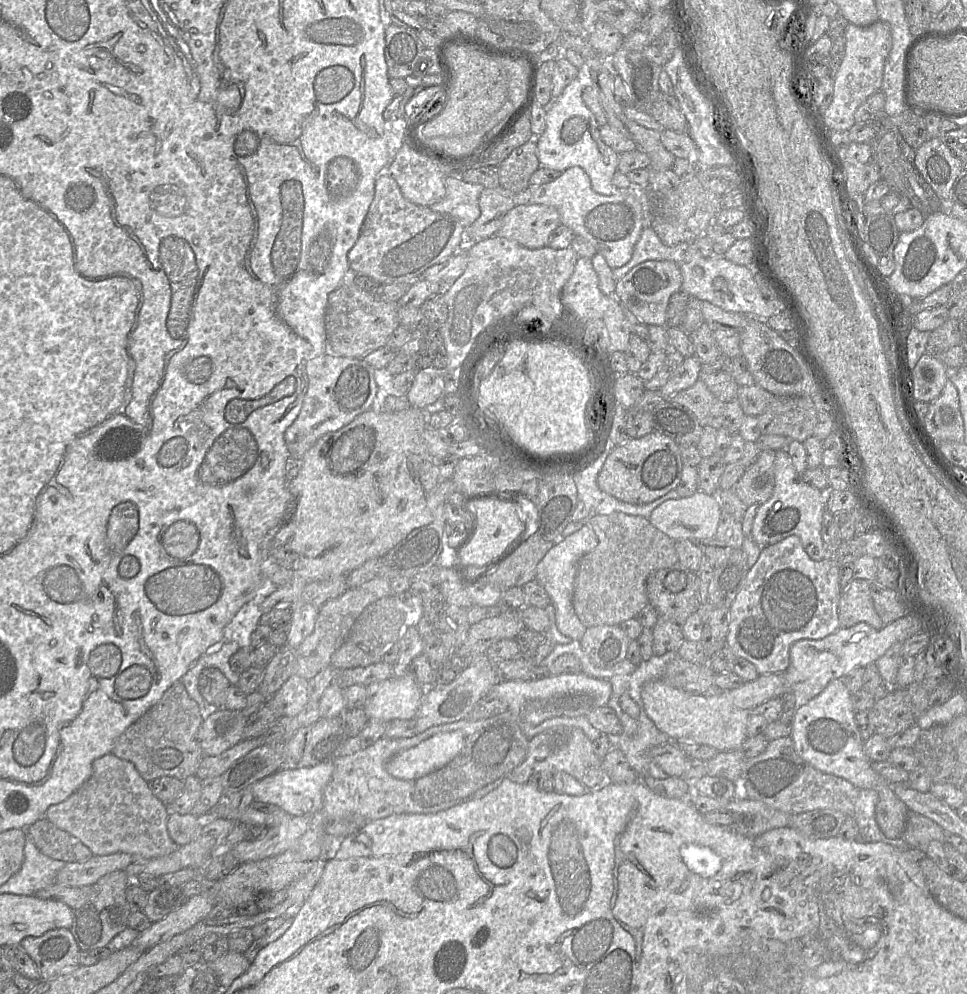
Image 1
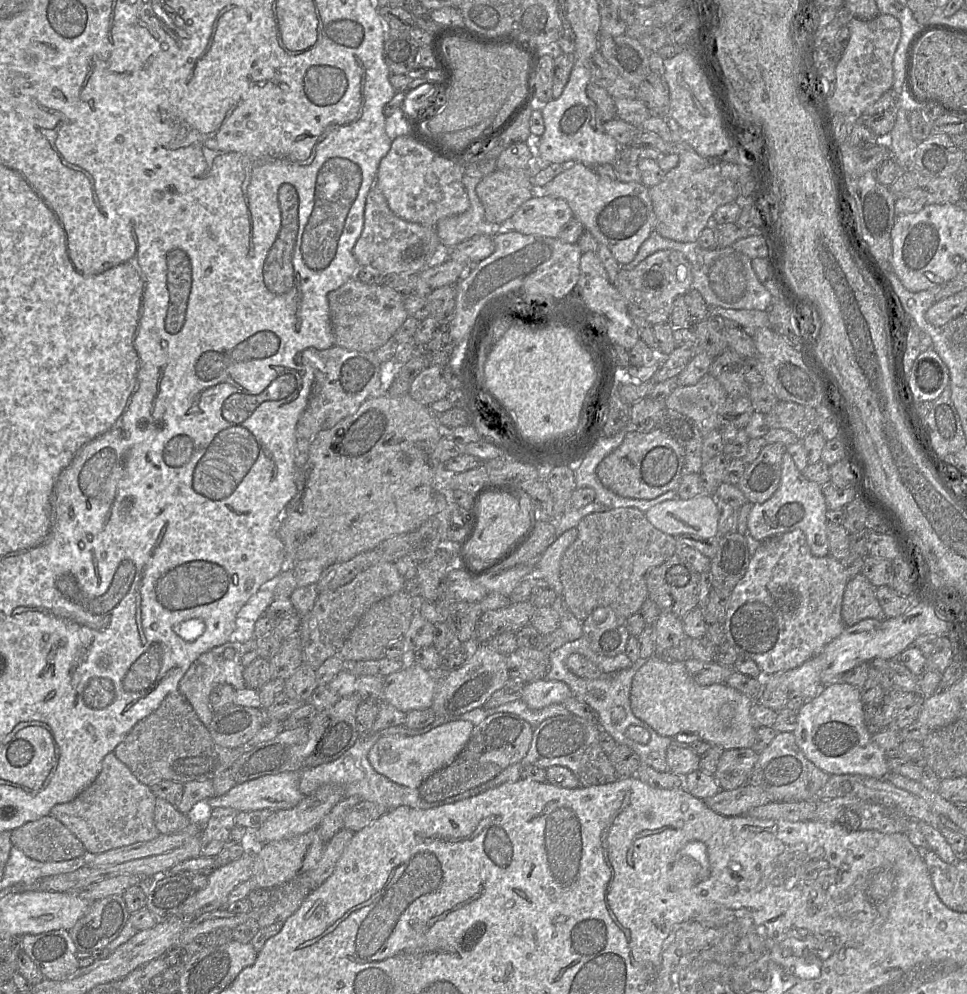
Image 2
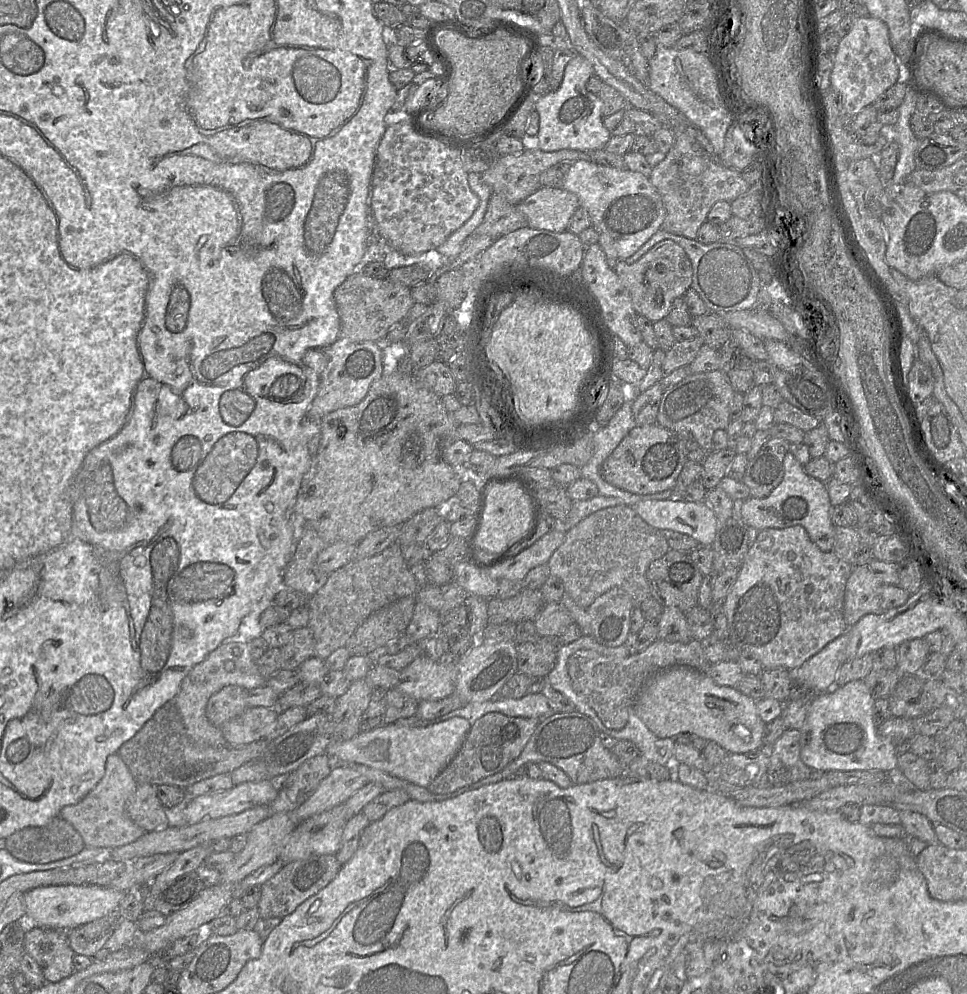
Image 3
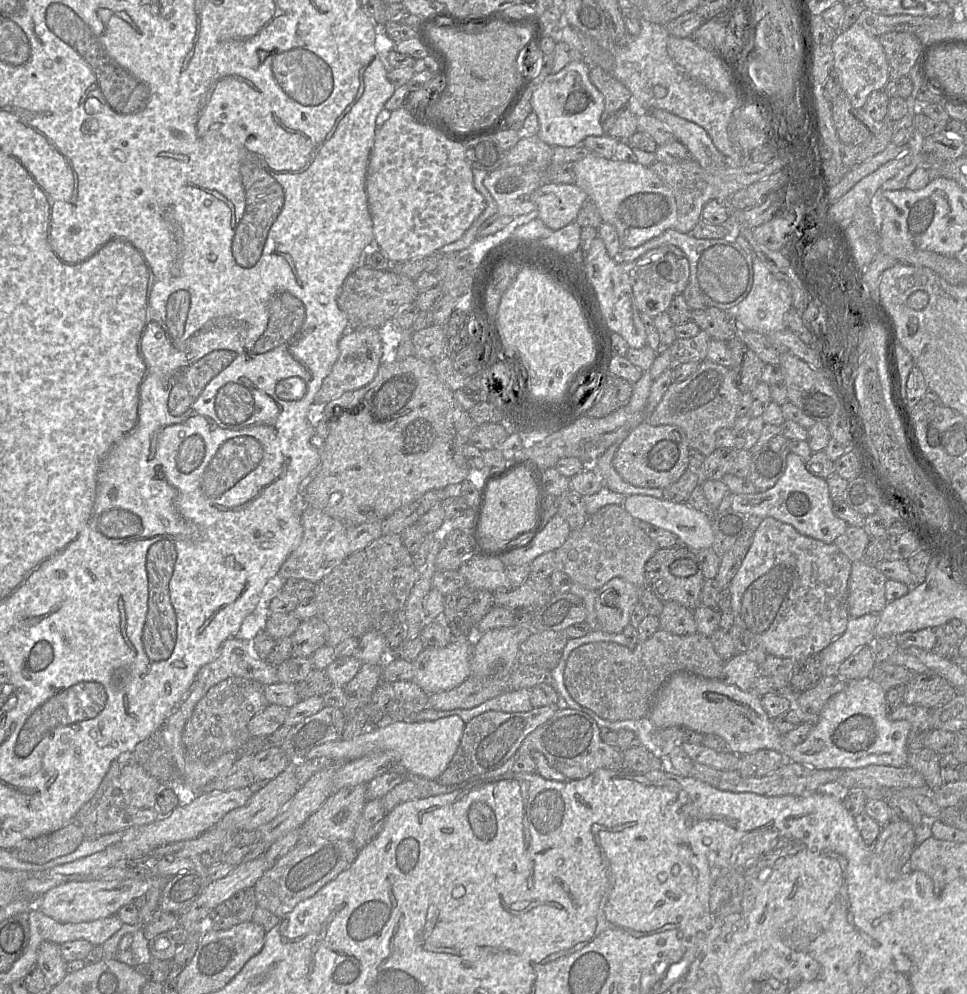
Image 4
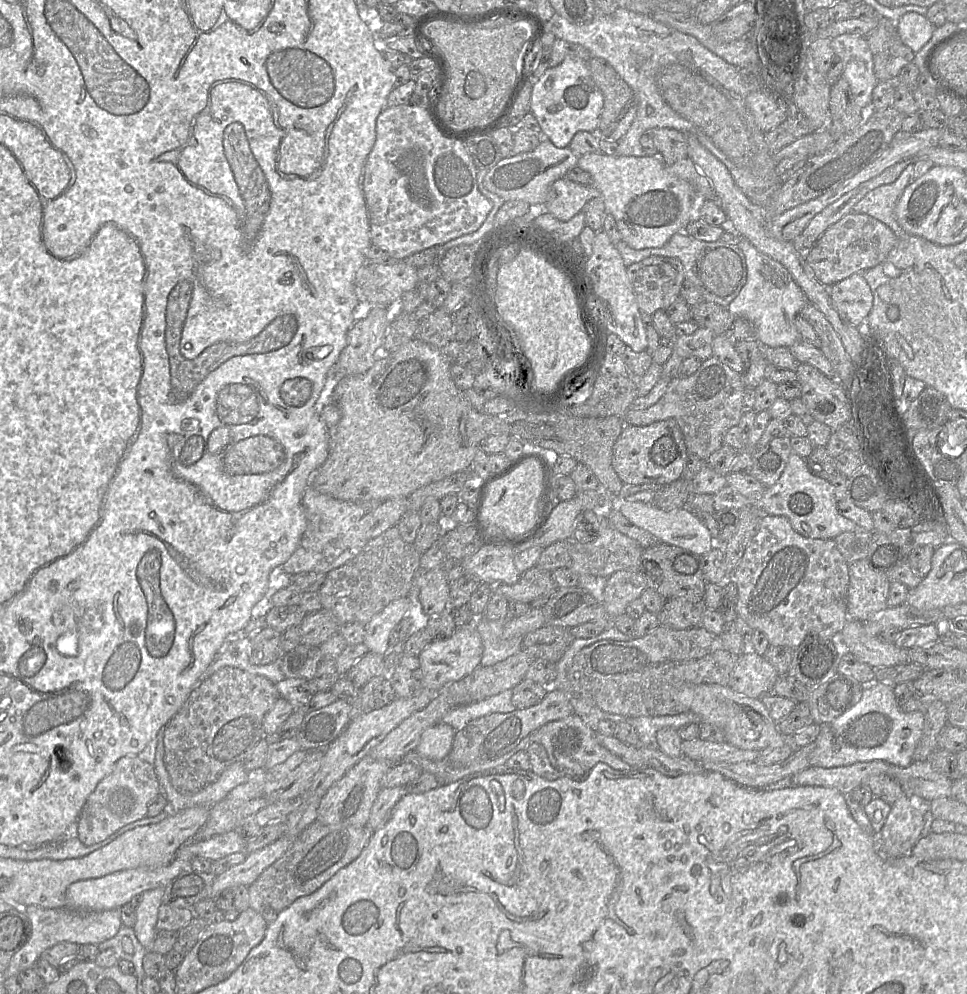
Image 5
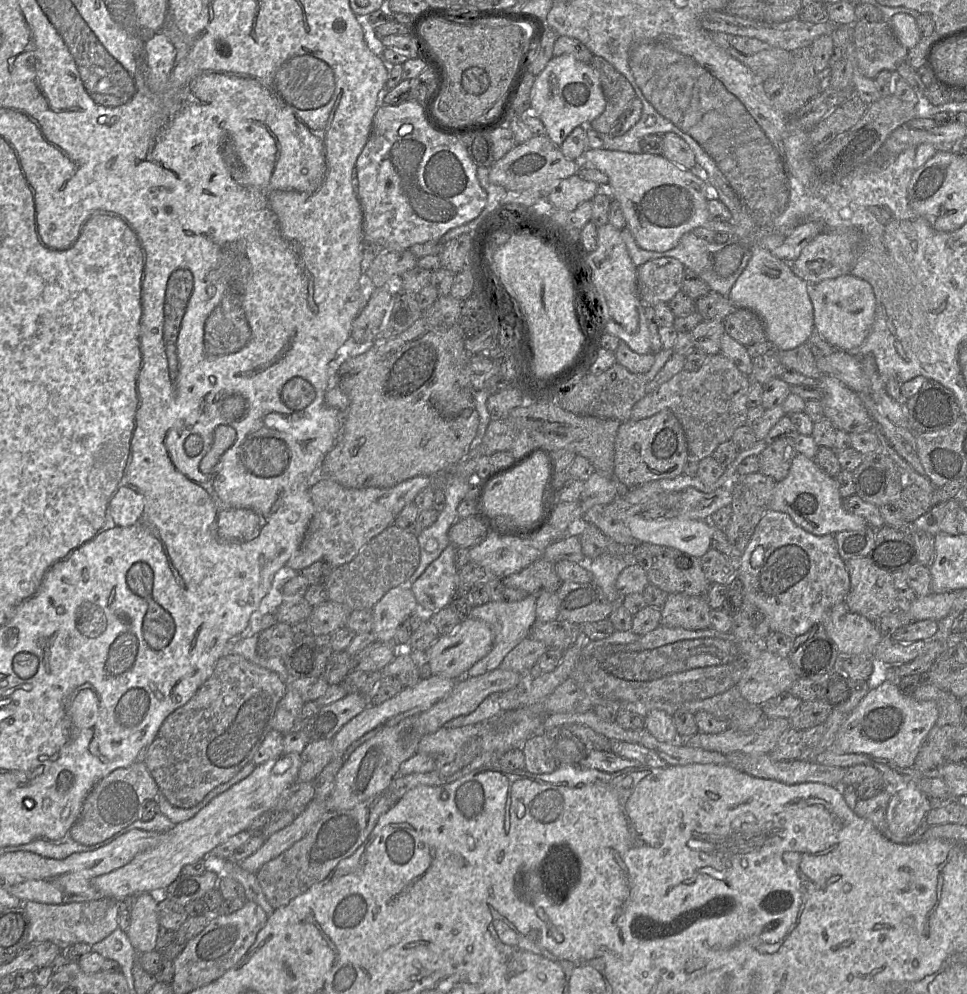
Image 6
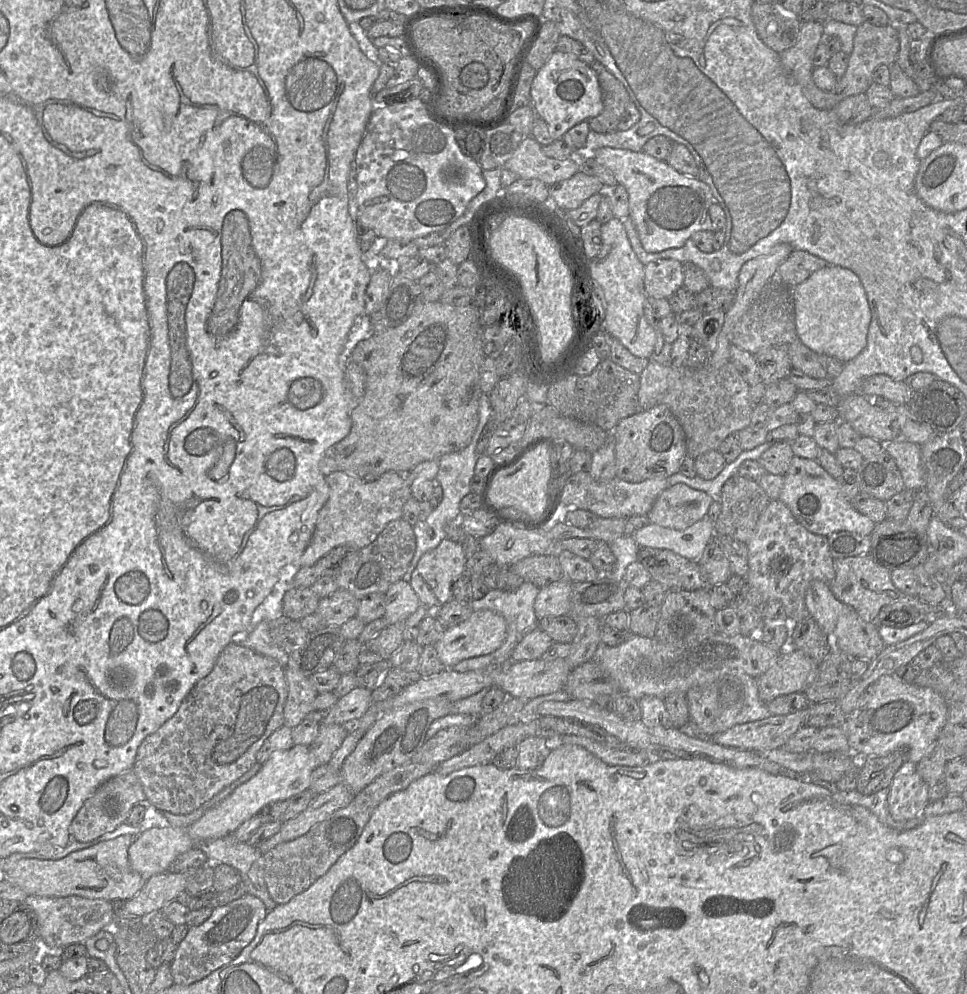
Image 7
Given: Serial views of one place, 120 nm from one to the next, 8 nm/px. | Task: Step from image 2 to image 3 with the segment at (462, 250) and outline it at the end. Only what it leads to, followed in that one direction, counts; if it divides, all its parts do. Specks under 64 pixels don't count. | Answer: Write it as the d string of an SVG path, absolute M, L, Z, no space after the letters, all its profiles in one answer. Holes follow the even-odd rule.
M493 193L482 223L472 234L497 239L523 227L528 227L527 220L518 206L510 204L504 197Z

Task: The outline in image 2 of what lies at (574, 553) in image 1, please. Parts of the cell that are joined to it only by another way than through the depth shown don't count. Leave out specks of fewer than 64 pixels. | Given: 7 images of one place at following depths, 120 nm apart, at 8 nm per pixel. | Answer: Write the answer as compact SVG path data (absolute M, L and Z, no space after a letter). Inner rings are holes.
M570 528L547 547L534 568L537 576L546 580L557 596L563 596L563 585L560 579L561 559L567 548L576 540L577 528Z

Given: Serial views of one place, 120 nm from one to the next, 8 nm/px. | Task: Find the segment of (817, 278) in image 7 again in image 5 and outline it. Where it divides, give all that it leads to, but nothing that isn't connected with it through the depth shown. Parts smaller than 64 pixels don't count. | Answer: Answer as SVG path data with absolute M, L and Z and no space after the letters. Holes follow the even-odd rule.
M861 273L830 286L829 295L838 312L855 327L862 324L873 306L872 291Z

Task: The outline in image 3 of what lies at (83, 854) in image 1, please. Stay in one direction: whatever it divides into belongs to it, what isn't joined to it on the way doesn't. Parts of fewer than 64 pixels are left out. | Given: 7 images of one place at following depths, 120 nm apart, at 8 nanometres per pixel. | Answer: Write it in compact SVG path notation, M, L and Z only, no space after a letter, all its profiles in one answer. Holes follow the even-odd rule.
M60 817L43 826L18 830L1 844L16 859L36 864L69 858L86 847L77 830Z

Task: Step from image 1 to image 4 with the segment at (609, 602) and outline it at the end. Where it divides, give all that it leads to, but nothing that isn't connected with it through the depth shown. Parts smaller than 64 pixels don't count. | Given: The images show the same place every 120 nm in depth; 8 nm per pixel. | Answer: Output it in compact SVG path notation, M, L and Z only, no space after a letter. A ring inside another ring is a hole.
M611 504L589 516L580 530L572 530L555 553L558 570L565 572L574 584L597 591L615 577L643 588L645 565L658 549L656 543L634 523L634 518L623 505Z

